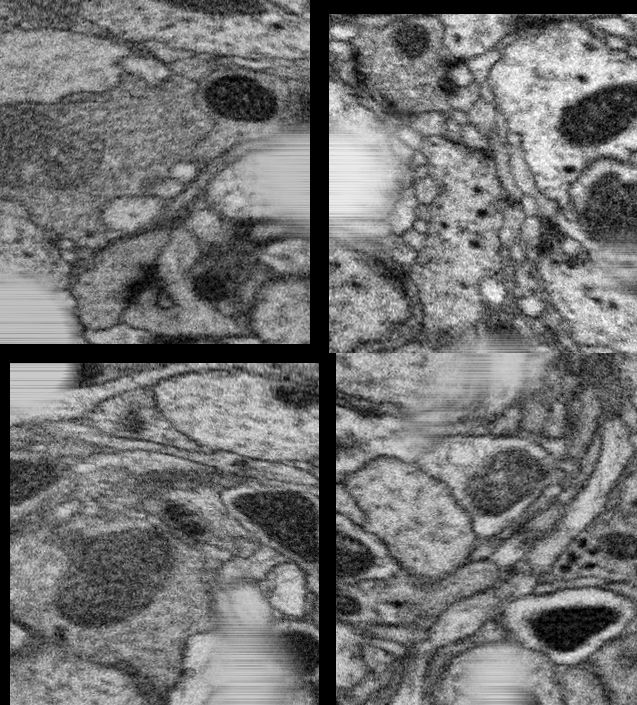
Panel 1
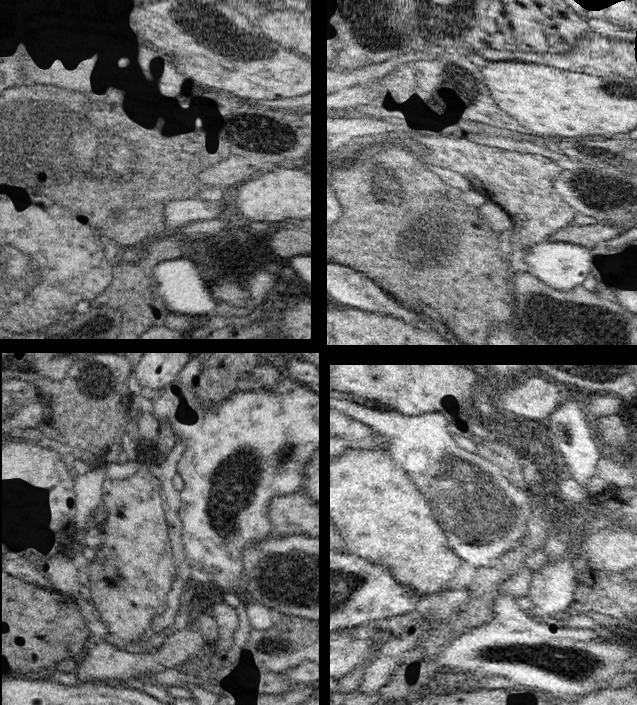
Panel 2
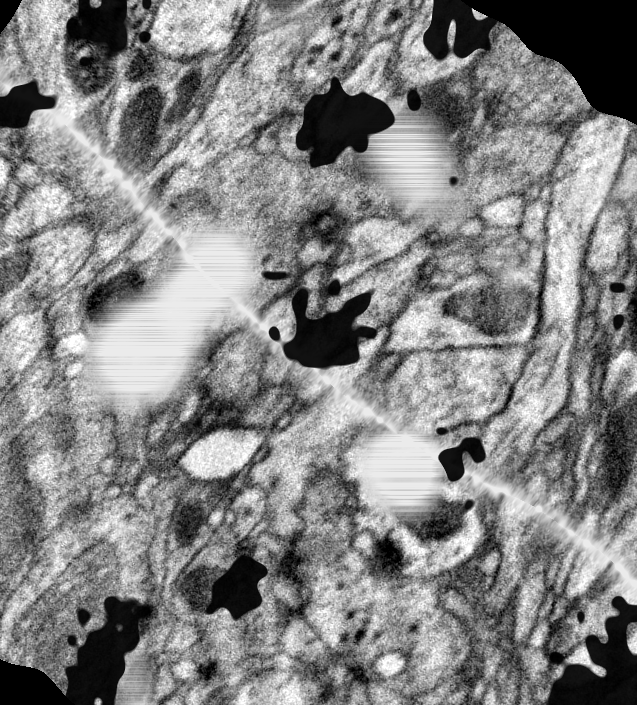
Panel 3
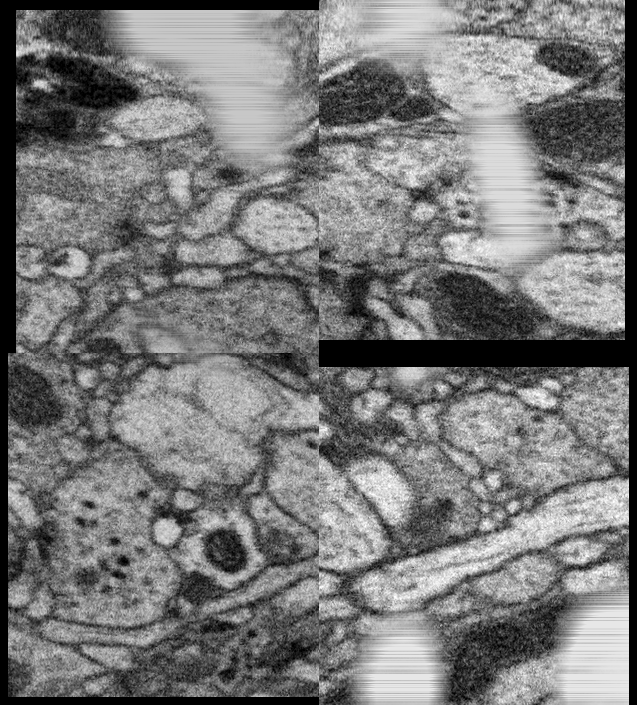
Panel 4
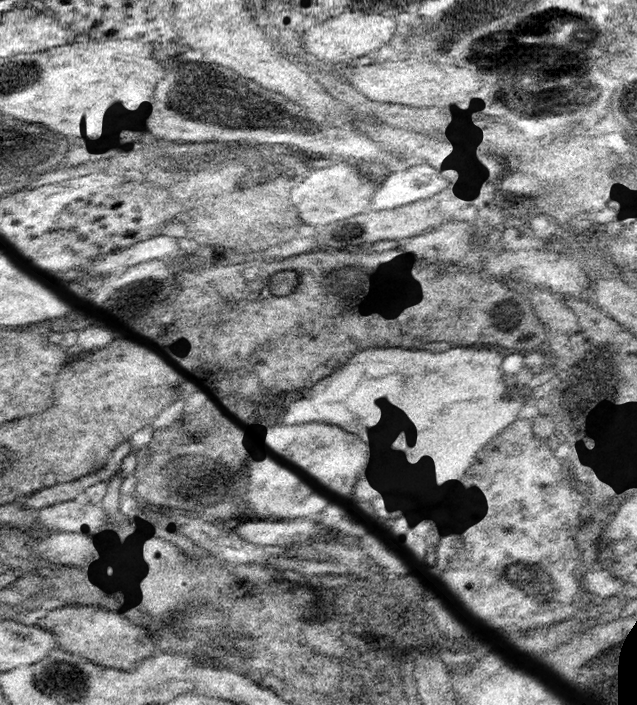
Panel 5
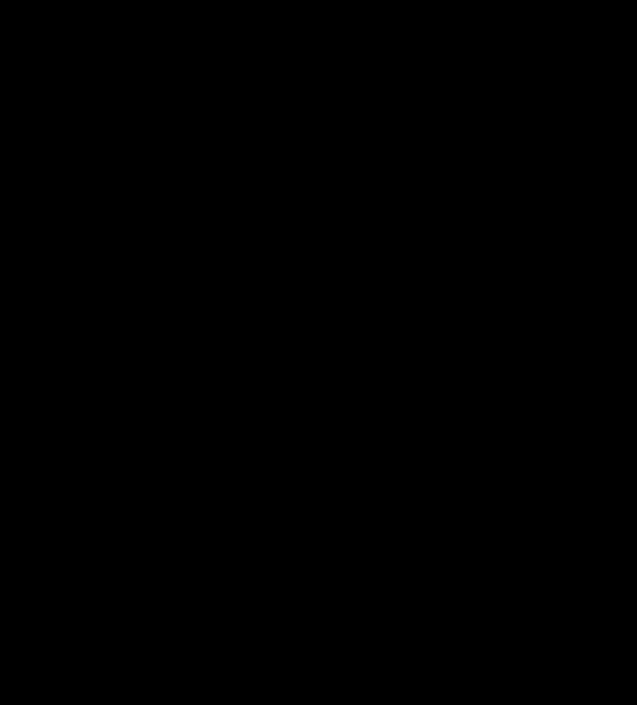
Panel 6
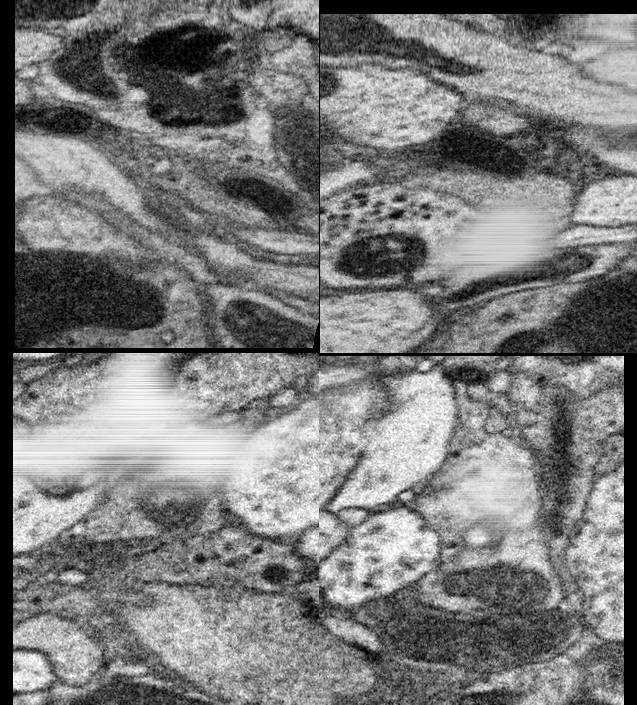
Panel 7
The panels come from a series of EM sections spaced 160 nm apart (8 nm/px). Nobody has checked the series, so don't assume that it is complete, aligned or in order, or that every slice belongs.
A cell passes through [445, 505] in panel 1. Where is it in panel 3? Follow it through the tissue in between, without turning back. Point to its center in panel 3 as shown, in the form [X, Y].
[430, 391]

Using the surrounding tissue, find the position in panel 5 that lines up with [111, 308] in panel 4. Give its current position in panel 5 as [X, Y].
[501, 278]

